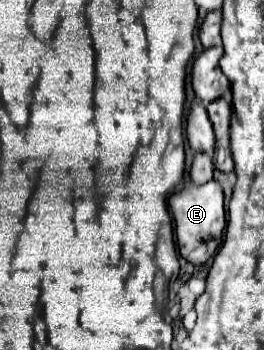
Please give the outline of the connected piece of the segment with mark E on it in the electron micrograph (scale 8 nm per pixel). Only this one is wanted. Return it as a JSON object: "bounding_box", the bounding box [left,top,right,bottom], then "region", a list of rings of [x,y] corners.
{"bounding_box":[168,180,226,264],"region":[[[210,180],[202,186],[184,186],[182,190],[174,192],[168,200],[168,206],[174,216],[176,224],[176,242],[182,258],[186,258],[190,264],[206,264],[208,258],[212,258],[222,244],[222,232],[226,228],[226,216],[224,216],[224,192],[216,180]]]}

